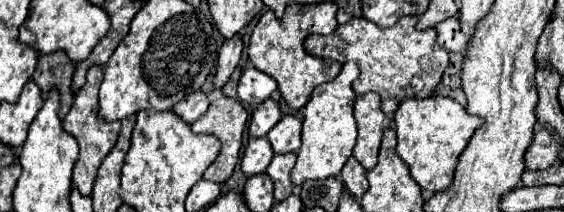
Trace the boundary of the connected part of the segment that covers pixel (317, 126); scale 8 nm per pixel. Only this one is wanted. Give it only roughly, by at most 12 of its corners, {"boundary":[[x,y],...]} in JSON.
{"boundary":[[345,62],[305,106],[295,186],[337,176],[353,154],[353,82]]}

